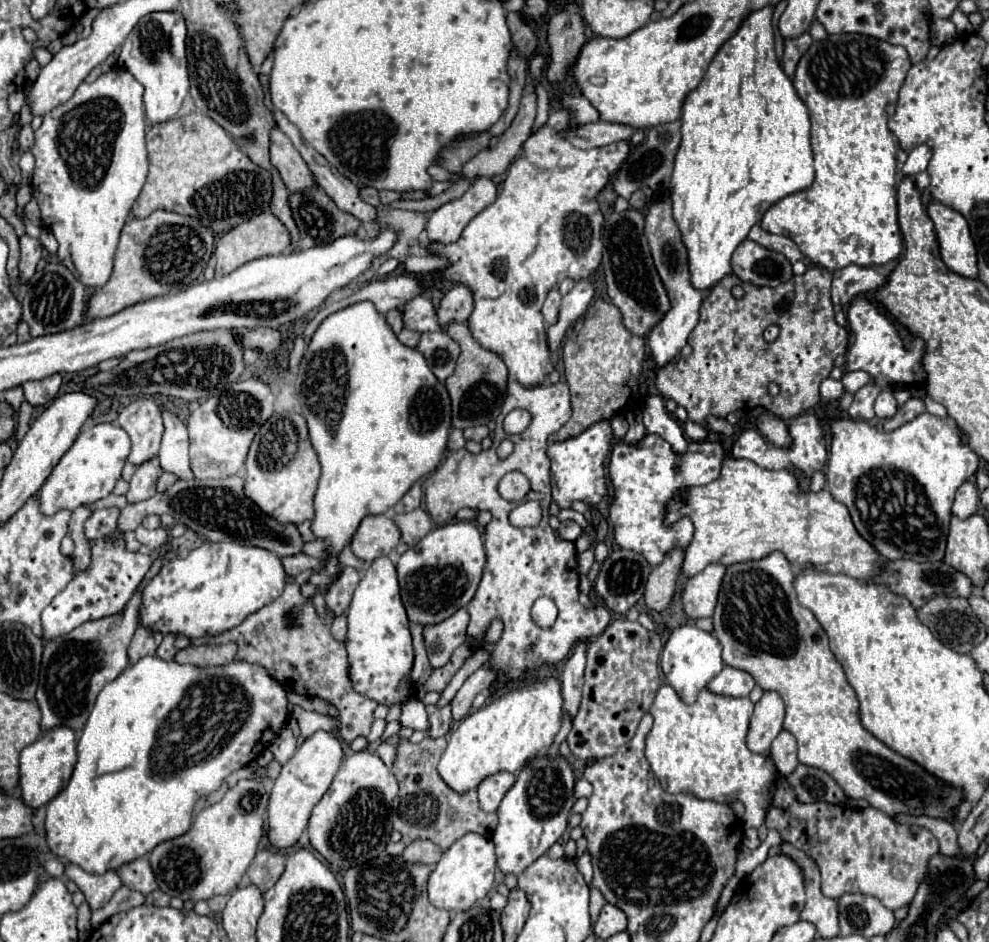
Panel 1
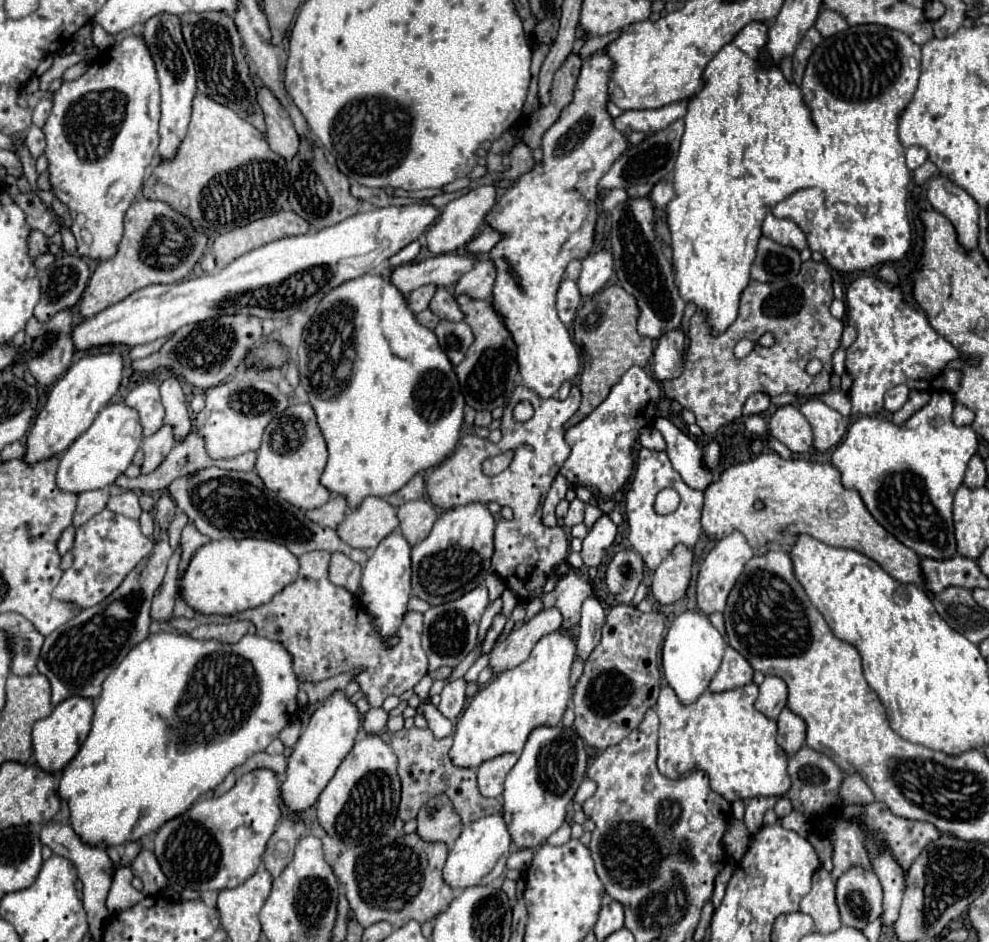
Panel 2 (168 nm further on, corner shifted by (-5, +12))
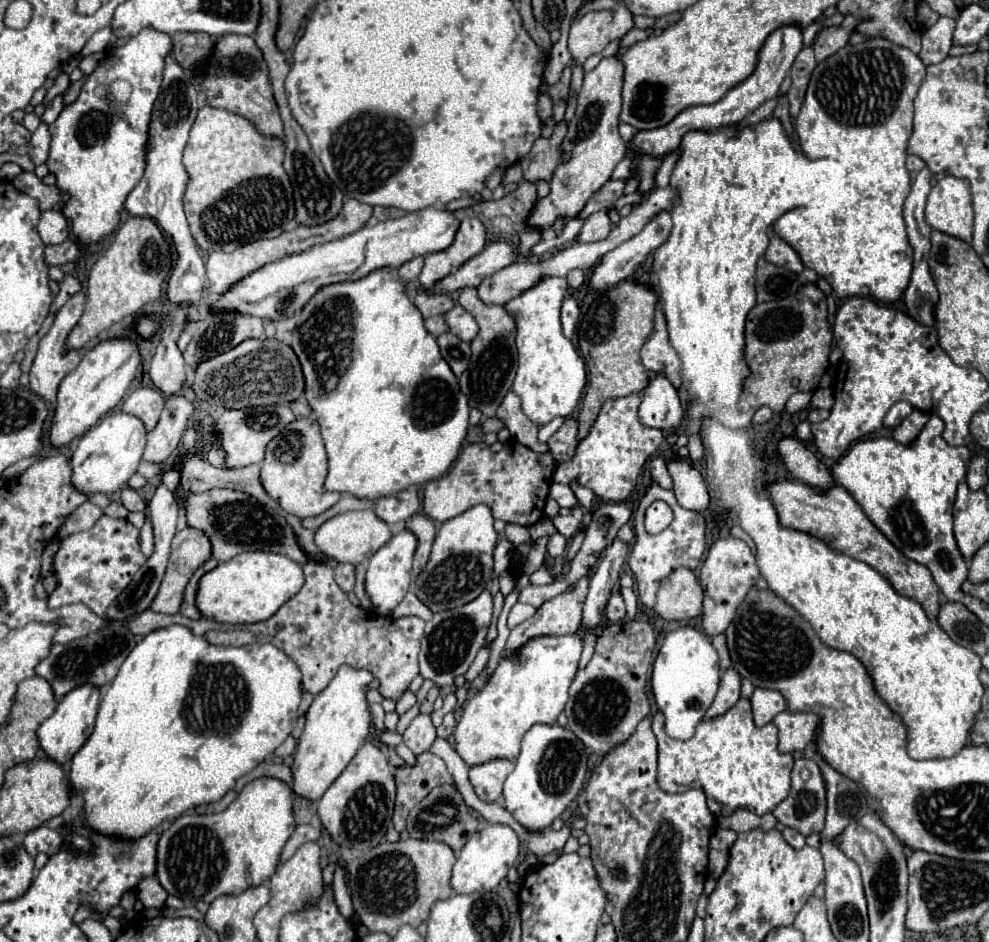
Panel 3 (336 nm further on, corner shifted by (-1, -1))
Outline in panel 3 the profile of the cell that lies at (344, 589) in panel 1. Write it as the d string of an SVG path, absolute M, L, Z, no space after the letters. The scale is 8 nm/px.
M338 563L334 569L334 581L344 593L350 593L354 589L354 565L352 563Z

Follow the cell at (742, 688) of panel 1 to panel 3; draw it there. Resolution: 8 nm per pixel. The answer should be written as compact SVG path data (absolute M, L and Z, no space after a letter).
M730 667L722 673L722 679L720 679L720 689L716 693L716 699L714 703L710 705L710 709L706 711L706 717L712 719L712 717L718 717L722 713L726 713L730 707L736 705L736 701L740 699L740 675Z

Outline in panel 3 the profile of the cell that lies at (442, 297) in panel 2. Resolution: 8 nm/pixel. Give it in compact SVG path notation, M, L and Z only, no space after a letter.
M458 303L448 313L444 313L444 321L450 327L450 333L460 337L462 341L470 343L478 333L478 323L474 321L474 317L466 313Z

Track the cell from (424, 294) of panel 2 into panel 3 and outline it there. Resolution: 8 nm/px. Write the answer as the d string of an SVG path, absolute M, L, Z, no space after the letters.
M418 291L414 297L414 305L420 309L422 317L428 319L428 317L442 315L442 313L450 311L454 301L448 295L426 295L424 291Z

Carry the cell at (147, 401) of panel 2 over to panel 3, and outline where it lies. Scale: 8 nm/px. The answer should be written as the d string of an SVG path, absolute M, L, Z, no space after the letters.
M142 387L130 393L130 397L122 403L122 411L128 415L138 417L146 431L152 431L160 419L160 413L164 409L164 397L160 391Z

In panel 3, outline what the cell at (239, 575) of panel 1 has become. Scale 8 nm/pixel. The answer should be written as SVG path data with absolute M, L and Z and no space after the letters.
M266 551L240 553L202 575L198 581L196 607L202 617L218 623L258 623L274 615L286 599L294 597L302 589L302 583L302 567L284 555Z

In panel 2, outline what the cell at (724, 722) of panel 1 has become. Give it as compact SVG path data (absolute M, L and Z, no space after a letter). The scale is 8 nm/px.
M746 684L720 694L704 692L694 704L684 706L674 690L664 686L656 702L660 716L658 770L673 780L694 770L704 770L710 776L712 790L730 804L734 800L780 796L788 792L788 754L776 744L776 722L754 708L756 696L758 686Z

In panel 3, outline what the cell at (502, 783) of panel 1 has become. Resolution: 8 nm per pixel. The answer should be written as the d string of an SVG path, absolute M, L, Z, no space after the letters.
M494 759L482 765L470 767L470 783L476 795L486 803L498 801L504 779L510 775L512 769L514 769L514 763L506 759Z

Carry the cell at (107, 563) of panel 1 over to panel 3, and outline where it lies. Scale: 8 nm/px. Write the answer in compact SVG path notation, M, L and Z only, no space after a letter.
M102 515L92 529L82 531L82 533L74 533L62 541L62 545L54 557L54 575L58 577L58 587L54 593L50 593L48 607L56 609L56 607L62 607L68 603L84 603L90 607L92 613L104 615L108 605L124 591L124 587L130 583L134 573L138 571L138 567L140 567L138 561L146 561L146 557L140 551L138 529L130 521L112 519L112 517Z

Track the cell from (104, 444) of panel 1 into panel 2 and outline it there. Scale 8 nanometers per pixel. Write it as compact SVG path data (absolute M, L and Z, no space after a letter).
M124 402L108 404L106 408L100 410L92 426L86 432L82 432L68 450L62 452L56 474L58 488L80 494L84 490L96 490L114 484L114 480L122 476L126 468L132 464L132 458L140 442L142 442L142 426L138 422L138 412L126 406Z

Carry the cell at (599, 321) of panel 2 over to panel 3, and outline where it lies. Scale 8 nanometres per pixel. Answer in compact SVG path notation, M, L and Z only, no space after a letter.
M622 281L598 293L588 311L584 313L578 327L578 347L586 363L588 385L578 413L580 427L576 439L584 439L588 435L588 429L592 427L606 399L638 393L650 381L652 375L640 361L640 347L652 333L656 301L658 295L654 289L636 285L634 281Z

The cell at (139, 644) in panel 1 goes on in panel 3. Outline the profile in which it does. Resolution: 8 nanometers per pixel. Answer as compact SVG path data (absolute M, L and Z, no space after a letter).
M192 527L178 531L172 541L166 575L150 609L158 613L178 613L188 579L208 557L210 541L206 539L206 535L202 535L202 531Z

